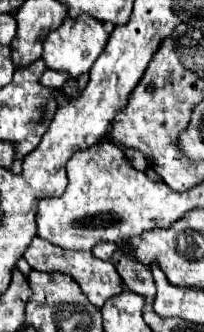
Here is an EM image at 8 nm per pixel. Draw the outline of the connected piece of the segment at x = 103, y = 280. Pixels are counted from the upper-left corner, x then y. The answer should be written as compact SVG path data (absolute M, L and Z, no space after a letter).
M34 238L30 242L30 246L28 246L28 250L24 252L24 258L28 260L28 264L34 270L40 270L40 272L62 272L62 274L72 276L80 284L84 296L98 308L102 308L104 302L112 294L118 294L122 290L122 282L120 282L120 276L116 274L114 264L108 262L108 260L96 258L92 252L72 252L72 250L64 250L60 246L52 246L52 242L44 242L40 238Z

